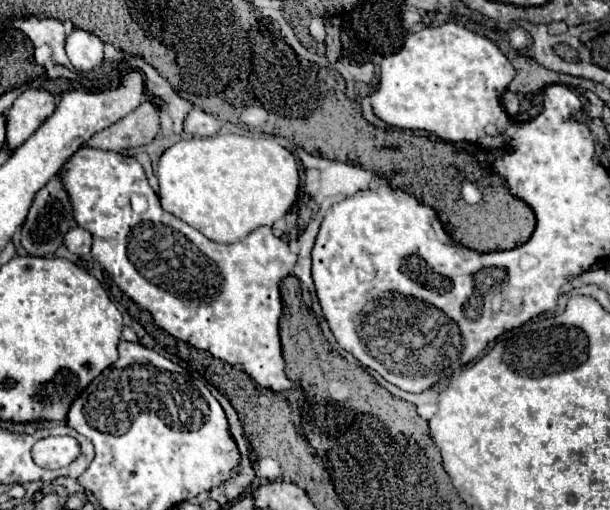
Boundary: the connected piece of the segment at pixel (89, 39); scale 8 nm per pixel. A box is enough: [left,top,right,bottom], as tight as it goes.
[66,28,104,70]

